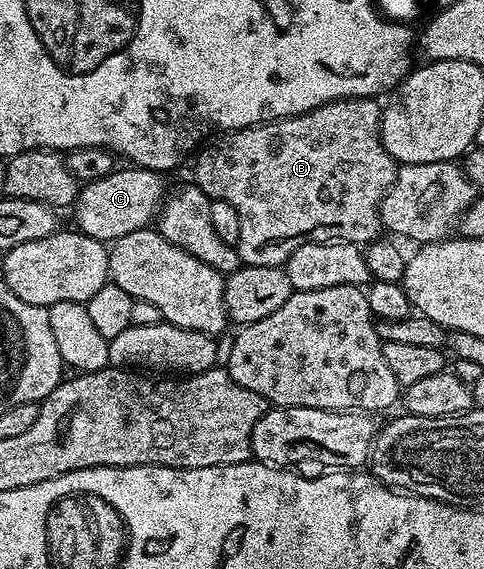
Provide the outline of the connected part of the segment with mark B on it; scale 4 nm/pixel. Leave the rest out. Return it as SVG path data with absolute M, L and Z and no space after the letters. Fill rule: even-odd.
M373 97L367 99L336 99L330 103L325 103L322 107L311 109L302 115L292 115L286 119L276 119L270 123L260 123L254 127L244 127L238 131L226 131L218 134L216 138L209 141L214 141L214 143L206 142L196 152L196 155L198 154L197 175L201 179L205 179L206 184L204 183L204 186L211 192L212 198L222 199L231 205L235 205L235 213L239 213L239 237L235 246L240 262L244 266L280 267L288 261L289 254L304 243L356 243L358 245L369 245L378 238L381 197L393 184L398 169L398 164L386 153L385 147L381 144L379 134L381 129L381 109L382 104Z

